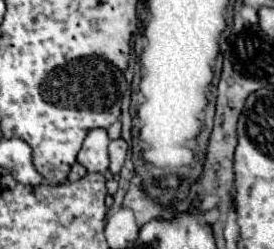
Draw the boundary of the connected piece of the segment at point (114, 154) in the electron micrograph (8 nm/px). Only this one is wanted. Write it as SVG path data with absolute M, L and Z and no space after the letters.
M115 139L109 143L109 159L111 159L111 167L109 171L113 175L117 175L125 163L125 157L127 157L127 143L123 139Z

